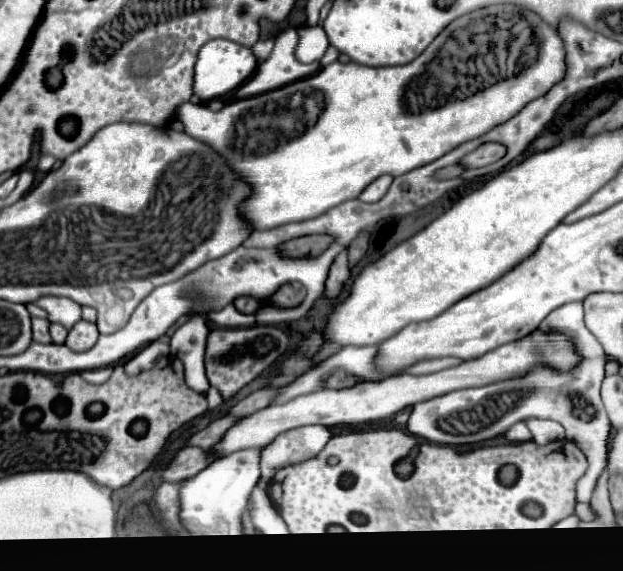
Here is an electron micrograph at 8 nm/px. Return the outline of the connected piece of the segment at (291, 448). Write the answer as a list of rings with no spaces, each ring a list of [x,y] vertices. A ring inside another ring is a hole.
[[[305,425],[277,435],[261,451],[261,481],[265,481],[265,489],[277,469],[315,457],[329,439],[331,433],[325,425]]]

